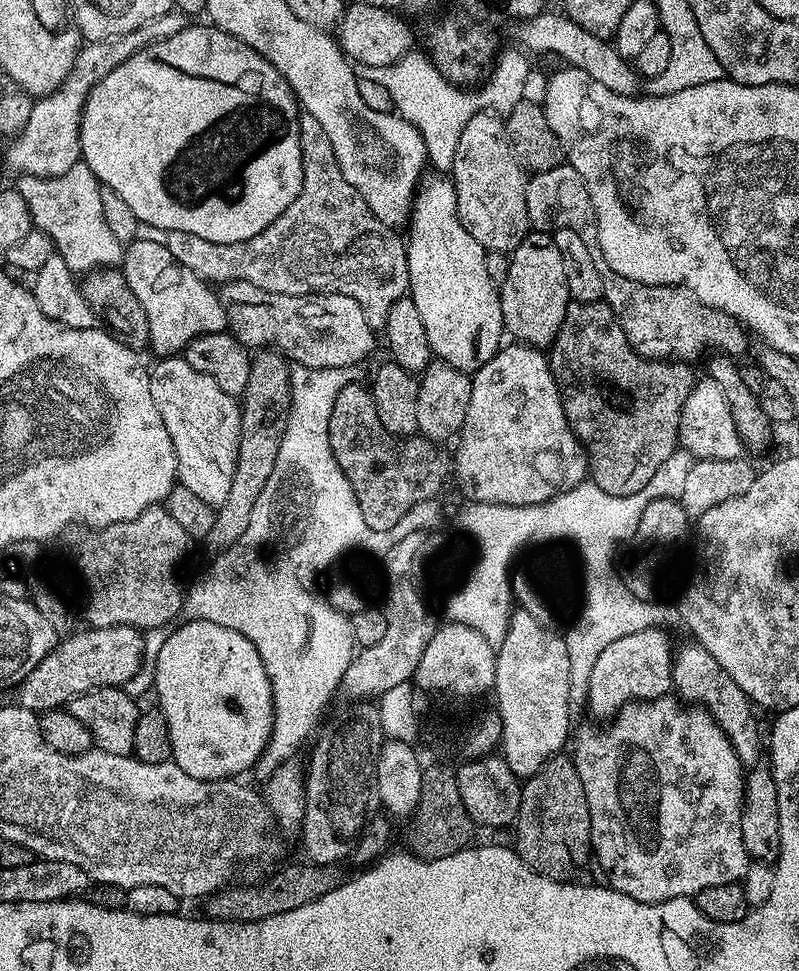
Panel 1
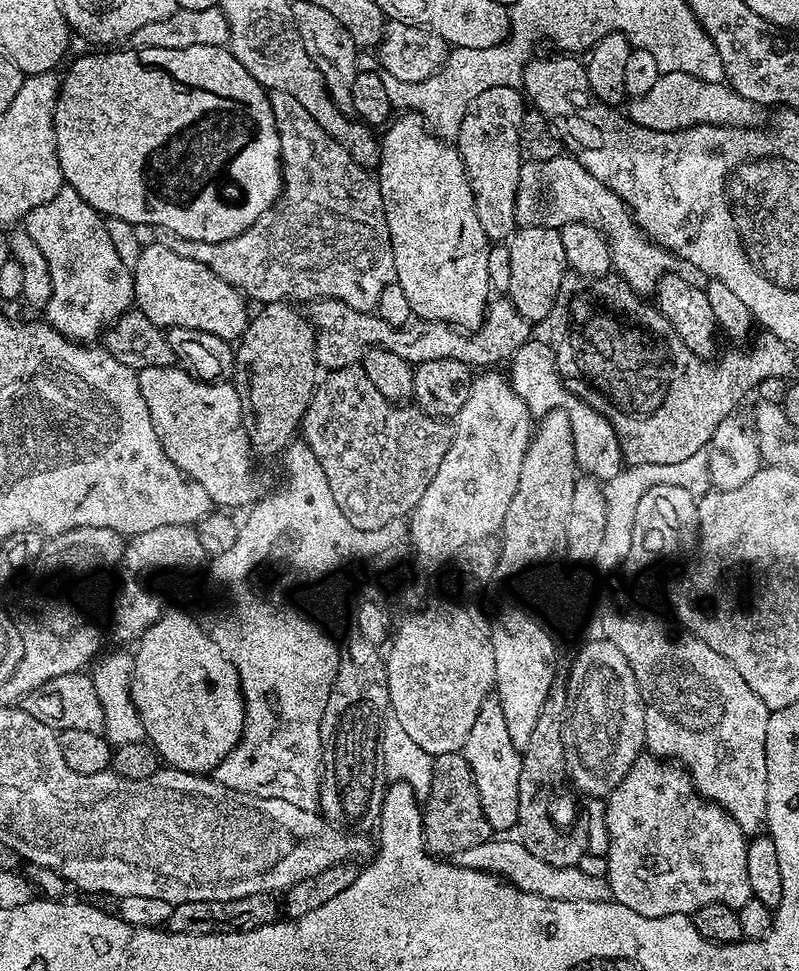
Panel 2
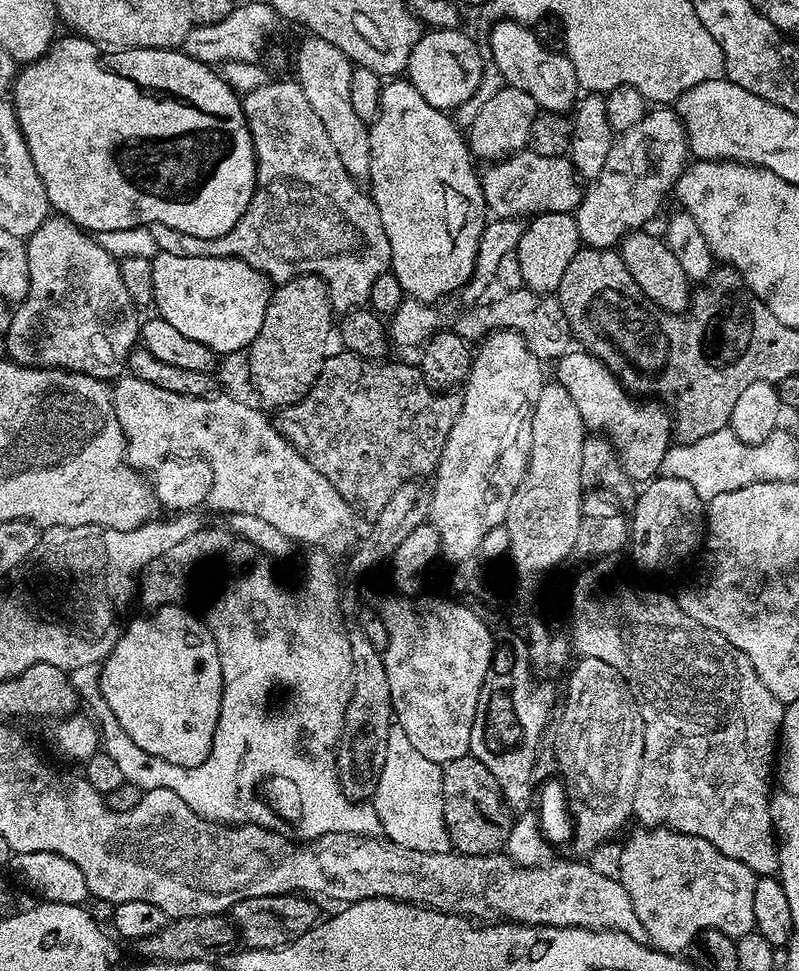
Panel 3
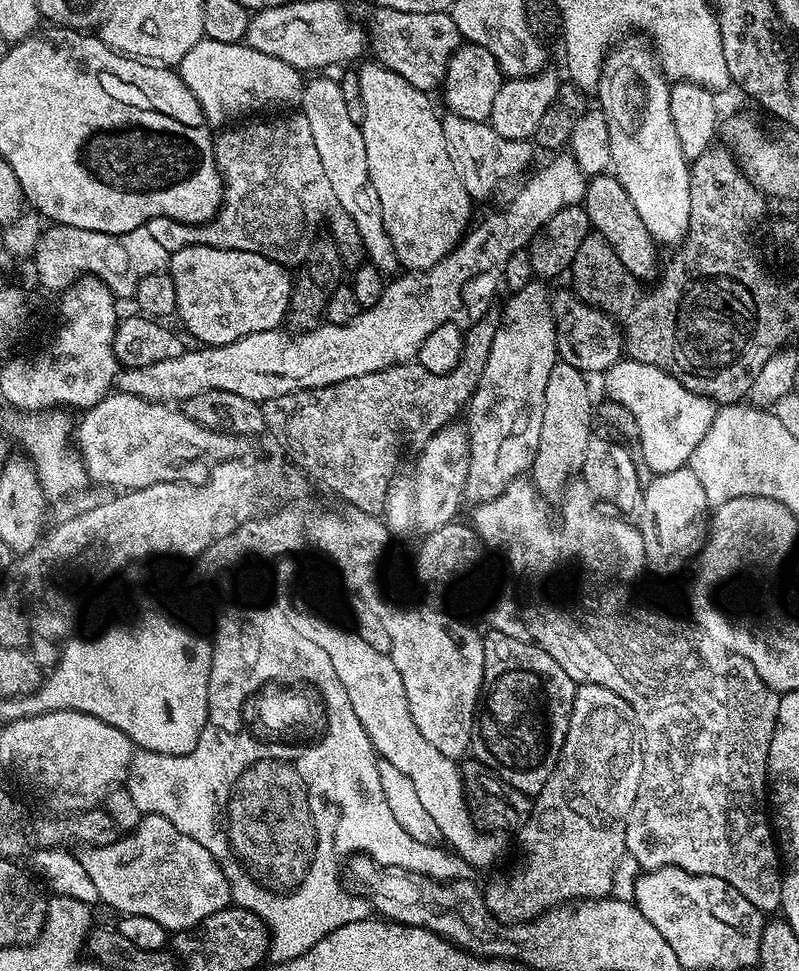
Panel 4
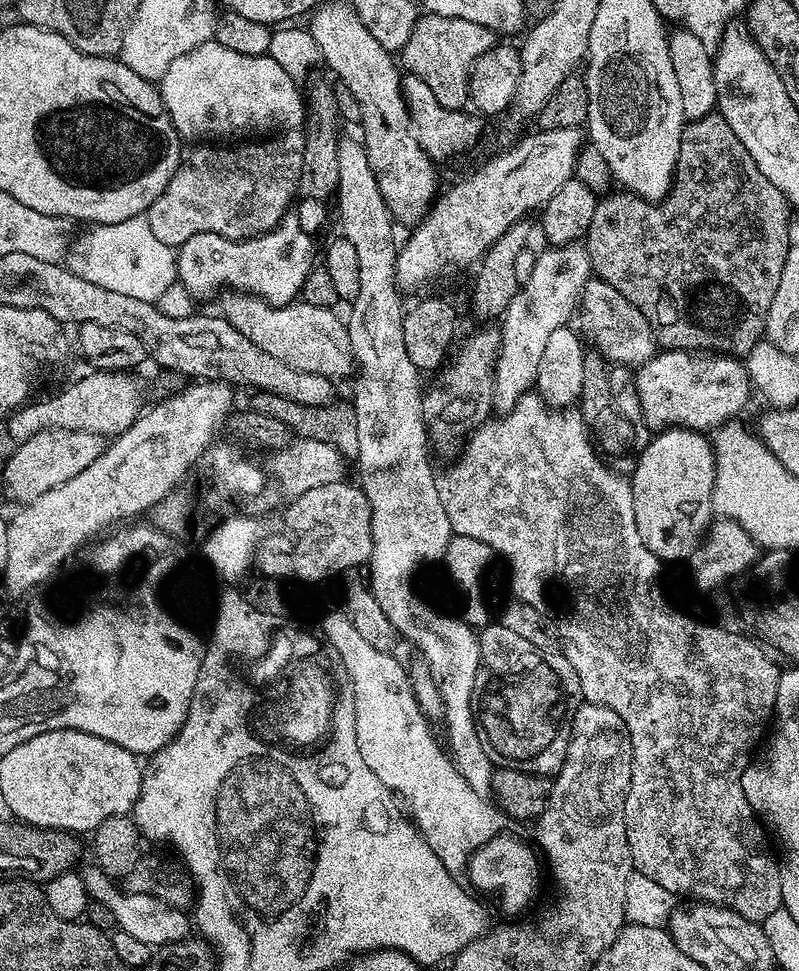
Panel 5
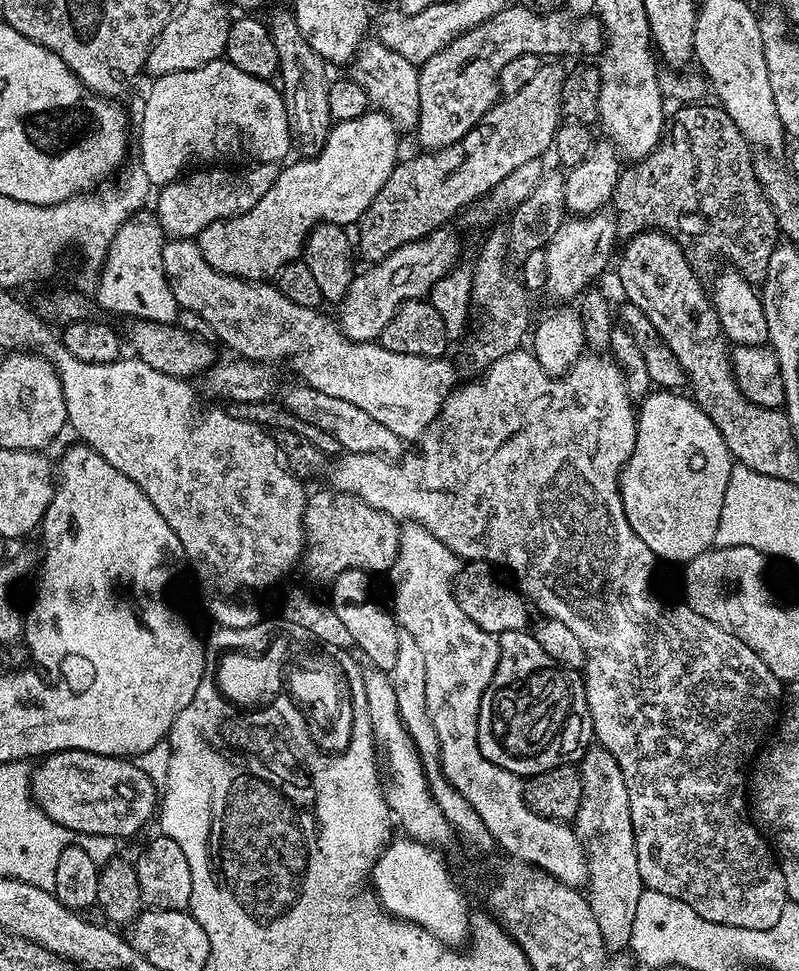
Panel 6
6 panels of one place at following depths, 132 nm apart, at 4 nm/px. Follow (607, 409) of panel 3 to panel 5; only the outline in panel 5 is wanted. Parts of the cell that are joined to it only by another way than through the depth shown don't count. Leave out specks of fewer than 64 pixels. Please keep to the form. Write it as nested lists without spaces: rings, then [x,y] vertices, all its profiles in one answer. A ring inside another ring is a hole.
[[[660,350],[635,369],[634,377],[638,399],[645,422],[652,430],[665,428],[691,428],[694,432],[707,433],[729,423],[748,404],[748,392],[753,391],[745,365],[731,354],[693,354],[688,350]]]

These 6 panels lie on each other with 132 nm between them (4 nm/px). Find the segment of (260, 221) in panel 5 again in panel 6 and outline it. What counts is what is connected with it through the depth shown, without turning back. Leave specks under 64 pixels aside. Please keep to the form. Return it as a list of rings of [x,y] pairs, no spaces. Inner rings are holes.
[[[257,164],[249,167],[247,170],[225,170],[220,166],[208,166],[203,170],[189,171],[187,174],[181,176],[179,180],[172,180],[170,183],[163,185],[157,191],[160,192],[157,196],[155,193],[154,204],[156,200],[156,206],[154,205],[154,213],[157,222],[169,237],[199,237],[200,231],[214,222],[228,220],[230,217],[237,216],[238,214],[246,214],[246,210],[253,208],[262,198],[262,194],[266,194],[266,190],[270,190],[270,186],[276,181],[277,173],[278,168],[276,164]]]

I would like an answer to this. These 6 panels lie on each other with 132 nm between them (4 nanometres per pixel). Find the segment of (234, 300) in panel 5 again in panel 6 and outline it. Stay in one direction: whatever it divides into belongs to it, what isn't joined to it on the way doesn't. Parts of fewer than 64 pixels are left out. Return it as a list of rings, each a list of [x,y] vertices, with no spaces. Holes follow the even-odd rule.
[[[172,238],[164,245],[162,266],[165,267],[165,278],[170,291],[173,292],[180,308],[189,308],[198,314],[198,318],[206,318],[214,330],[216,340],[226,347],[233,348],[237,357],[257,362],[275,362],[289,360],[299,379],[309,384],[314,390],[322,390],[322,394],[331,394],[334,398],[342,398],[358,410],[366,410],[374,422],[382,422],[386,430],[394,430],[401,442],[419,441],[425,429],[436,421],[440,407],[457,383],[456,372],[447,364],[447,359],[414,354],[394,354],[394,350],[386,350],[379,342],[358,342],[350,340],[335,319],[323,316],[323,311],[298,306],[290,302],[286,294],[279,292],[268,282],[239,280],[236,276],[227,276],[214,270],[202,258],[199,243],[192,238]]]

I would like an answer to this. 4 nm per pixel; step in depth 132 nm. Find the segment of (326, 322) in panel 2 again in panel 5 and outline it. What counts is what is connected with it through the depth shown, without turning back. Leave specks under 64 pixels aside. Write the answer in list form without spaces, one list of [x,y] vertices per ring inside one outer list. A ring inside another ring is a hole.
[[[589,278],[584,288],[580,289],[578,299],[578,320],[584,323],[583,335],[592,339],[591,347],[613,365],[639,366],[656,355],[658,345],[652,333],[650,322],[614,286],[599,278]]]

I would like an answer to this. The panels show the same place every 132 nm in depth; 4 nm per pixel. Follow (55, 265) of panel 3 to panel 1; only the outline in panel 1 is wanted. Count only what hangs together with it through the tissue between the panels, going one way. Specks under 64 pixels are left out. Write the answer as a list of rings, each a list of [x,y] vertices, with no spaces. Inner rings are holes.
[[[83,162],[70,166],[66,174],[57,176],[20,176],[15,181],[16,191],[22,194],[30,210],[30,218],[35,231],[44,232],[50,238],[55,255],[61,256],[73,274],[87,274],[98,268],[115,268],[123,265],[125,245],[114,238],[106,217],[102,214],[101,182]]]

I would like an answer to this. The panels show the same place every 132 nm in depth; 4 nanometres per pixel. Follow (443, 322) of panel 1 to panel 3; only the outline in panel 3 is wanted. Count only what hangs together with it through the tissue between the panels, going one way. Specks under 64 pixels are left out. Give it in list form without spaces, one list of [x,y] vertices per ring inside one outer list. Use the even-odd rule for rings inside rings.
[[[392,78],[380,89],[380,112],[376,119],[371,121],[368,129],[370,138],[370,170],[368,171],[367,183],[372,184],[370,195],[378,206],[378,214],[382,218],[382,230],[386,230],[386,238],[390,242],[392,251],[392,266],[390,271],[398,278],[402,286],[405,297],[418,300],[422,304],[436,304],[443,296],[448,296],[451,292],[459,293],[472,277],[472,271],[476,265],[476,255],[478,254],[478,242],[484,233],[486,223],[486,205],[484,203],[484,187],[481,177],[476,176],[477,165],[474,163],[472,149],[469,148],[465,133],[454,123],[453,117],[447,111],[430,106],[422,94],[413,84],[408,83],[404,78]]]

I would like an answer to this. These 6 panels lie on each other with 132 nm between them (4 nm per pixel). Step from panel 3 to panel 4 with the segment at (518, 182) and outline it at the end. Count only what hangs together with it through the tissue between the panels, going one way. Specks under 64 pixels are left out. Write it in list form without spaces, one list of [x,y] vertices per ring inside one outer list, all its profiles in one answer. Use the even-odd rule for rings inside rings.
[[[449,111],[447,115],[442,120],[446,142],[452,150],[456,169],[460,171],[462,182],[473,201],[486,199],[499,184],[514,179],[531,162],[534,148],[529,141],[502,138],[502,134],[498,134],[498,130],[494,130],[491,124],[482,120],[467,120],[457,112]]]

